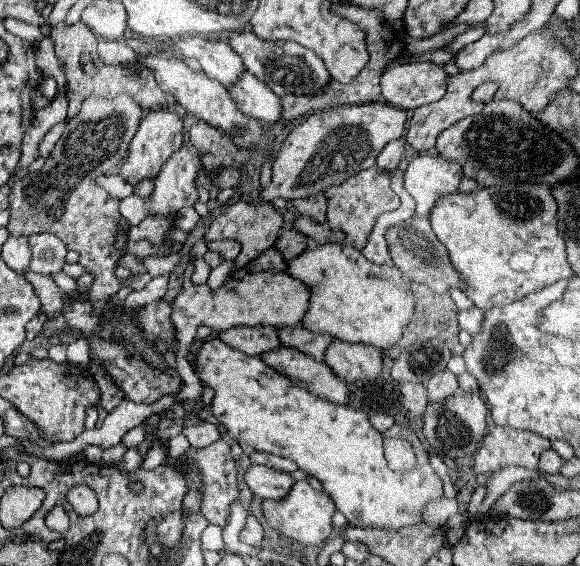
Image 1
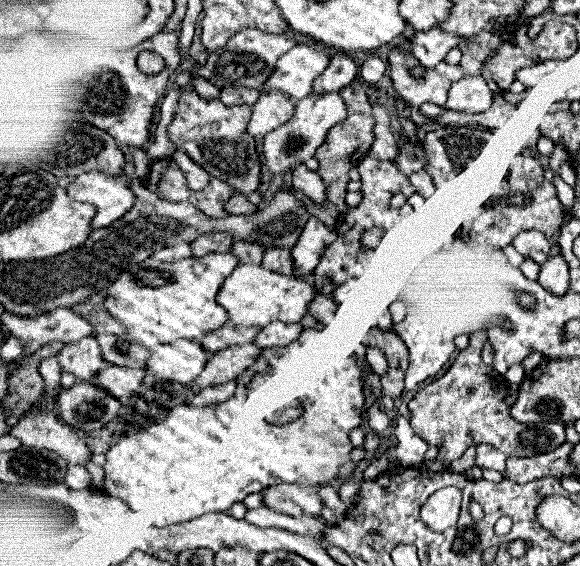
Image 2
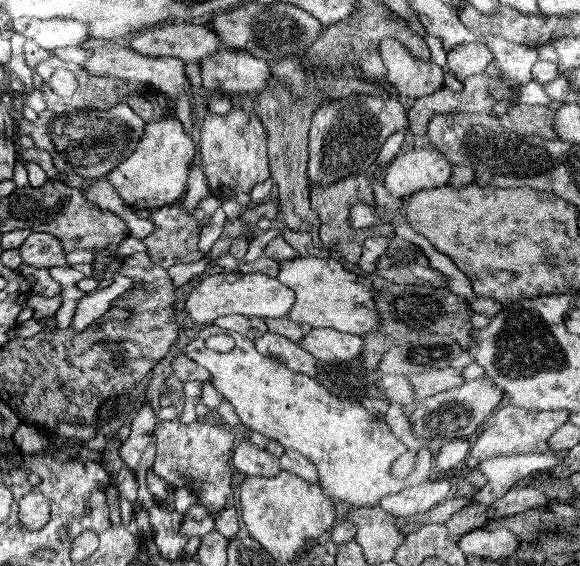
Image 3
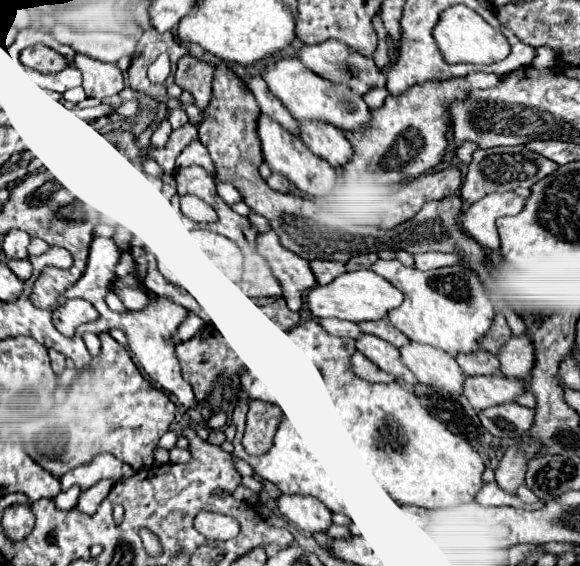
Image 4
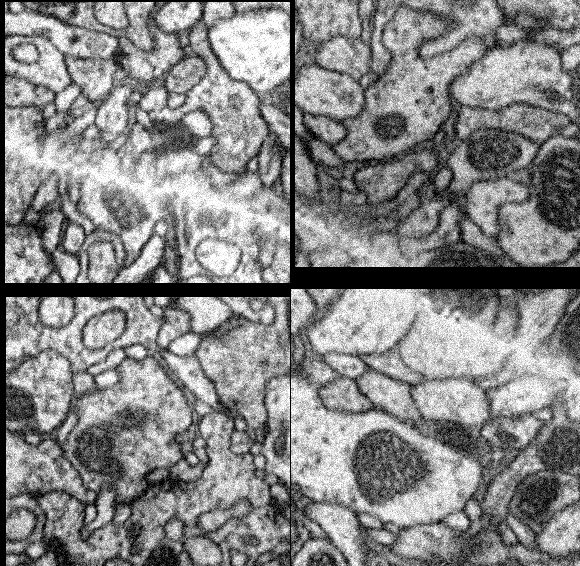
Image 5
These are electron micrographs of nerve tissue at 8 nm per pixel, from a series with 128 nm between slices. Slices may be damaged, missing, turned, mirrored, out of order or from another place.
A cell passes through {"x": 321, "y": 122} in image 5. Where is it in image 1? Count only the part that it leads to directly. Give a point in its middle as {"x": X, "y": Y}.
{"x": 254, "y": 99}

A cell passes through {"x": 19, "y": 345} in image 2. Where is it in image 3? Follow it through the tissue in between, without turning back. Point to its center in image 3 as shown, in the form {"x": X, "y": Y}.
{"x": 490, "y": 308}

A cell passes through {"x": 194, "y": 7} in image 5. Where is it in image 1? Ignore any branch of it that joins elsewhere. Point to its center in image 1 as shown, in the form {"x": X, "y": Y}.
{"x": 109, "y": 19}

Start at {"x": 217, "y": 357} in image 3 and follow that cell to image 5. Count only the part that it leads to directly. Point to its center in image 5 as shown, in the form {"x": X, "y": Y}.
{"x": 371, "y": 462}

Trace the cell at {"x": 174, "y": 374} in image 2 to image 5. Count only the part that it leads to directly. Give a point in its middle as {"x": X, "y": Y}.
{"x": 458, "y": 400}

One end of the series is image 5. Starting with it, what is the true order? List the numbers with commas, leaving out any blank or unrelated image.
5, 4, 2, 1, 3

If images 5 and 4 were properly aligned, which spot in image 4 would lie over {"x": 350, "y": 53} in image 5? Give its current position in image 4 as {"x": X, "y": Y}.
{"x": 365, "y": 67}

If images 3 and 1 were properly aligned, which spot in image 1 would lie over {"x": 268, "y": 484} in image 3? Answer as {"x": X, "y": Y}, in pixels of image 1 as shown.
{"x": 280, "y": 497}

